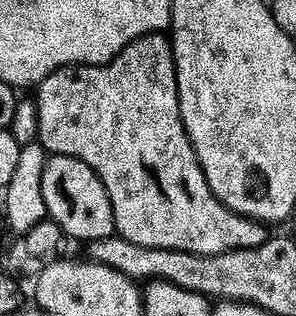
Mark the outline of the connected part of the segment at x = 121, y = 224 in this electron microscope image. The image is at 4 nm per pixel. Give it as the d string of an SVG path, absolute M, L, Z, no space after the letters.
M167 34L138 37L123 47L109 63L59 67L39 83L34 98L38 109L38 142L45 152L78 157L94 169L110 197L115 234L123 239L134 241L134 245L213 255L257 247L270 237L265 224L231 211L214 197L210 185L206 185L206 177L182 125L176 66Z

